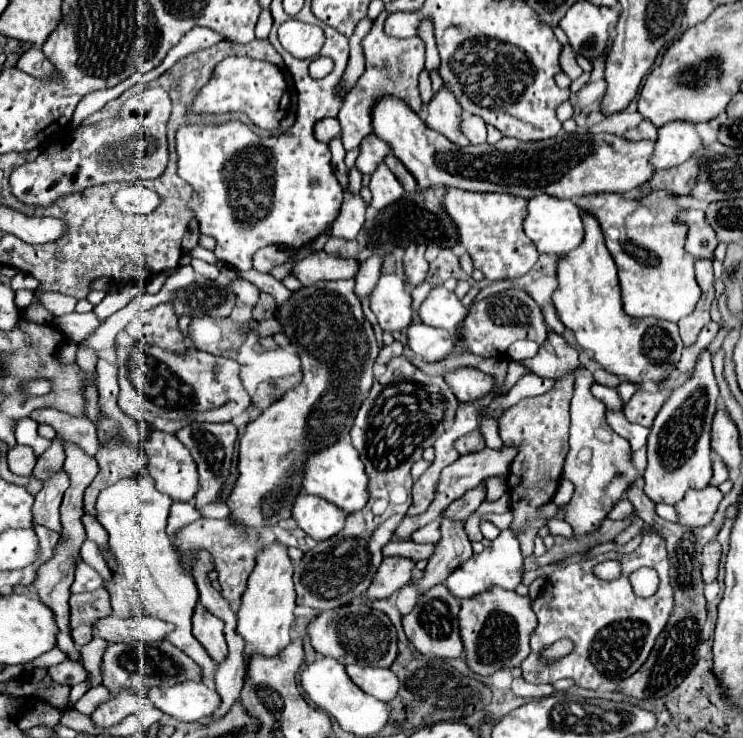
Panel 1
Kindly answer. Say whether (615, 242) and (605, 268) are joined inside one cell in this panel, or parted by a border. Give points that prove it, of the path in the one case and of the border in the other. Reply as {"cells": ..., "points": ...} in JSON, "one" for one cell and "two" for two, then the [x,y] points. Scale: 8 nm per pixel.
{"cells":"two","points":[[581,211],[591,212],[600,222],[606,241],[606,248],[610,251],[617,266],[622,308],[631,317]]}

